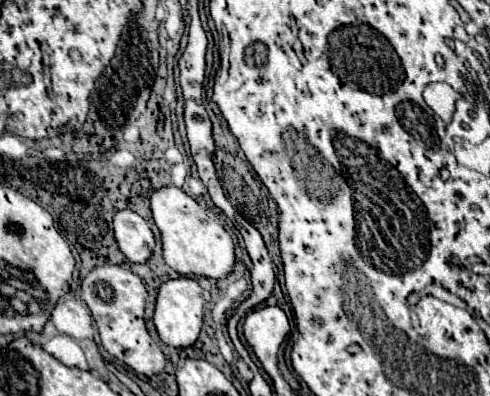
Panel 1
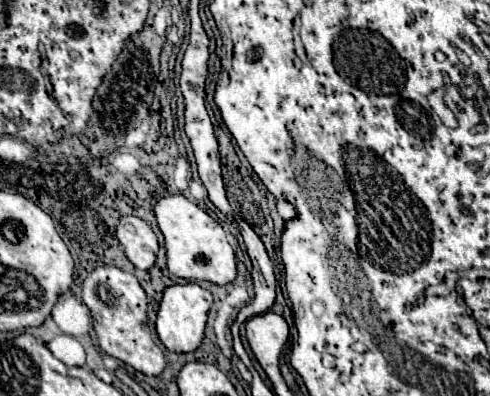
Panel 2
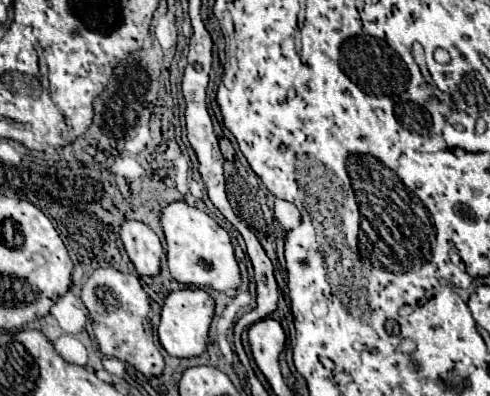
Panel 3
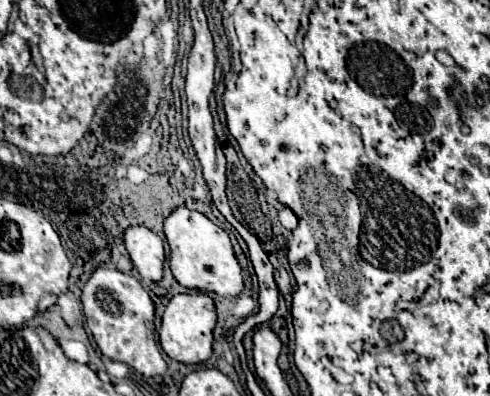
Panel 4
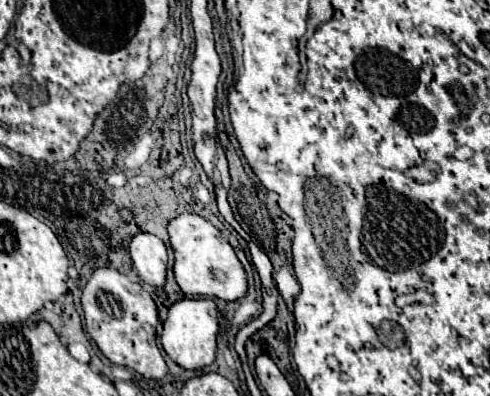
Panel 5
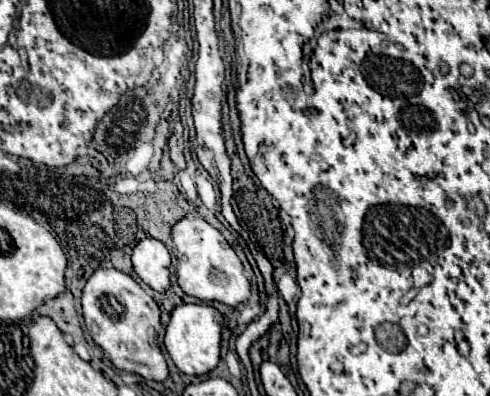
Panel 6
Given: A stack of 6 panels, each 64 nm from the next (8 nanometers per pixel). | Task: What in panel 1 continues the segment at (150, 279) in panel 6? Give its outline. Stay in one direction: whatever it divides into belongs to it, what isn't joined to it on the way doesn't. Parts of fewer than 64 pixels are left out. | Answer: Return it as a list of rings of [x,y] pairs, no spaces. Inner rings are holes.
[[[118,210],[114,216],[114,234],[122,254],[136,264],[142,264],[150,258],[154,248],[154,234],[148,220],[132,210]]]

